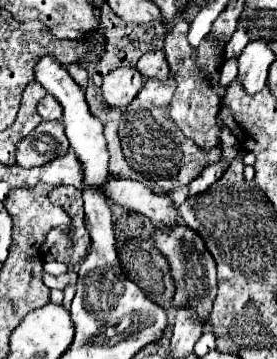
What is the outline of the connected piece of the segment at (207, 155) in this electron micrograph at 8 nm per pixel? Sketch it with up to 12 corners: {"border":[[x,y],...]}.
{"border":[[174,77],[148,79],[122,113],[130,167],[166,193],[188,185],[202,151],[170,119]]}

